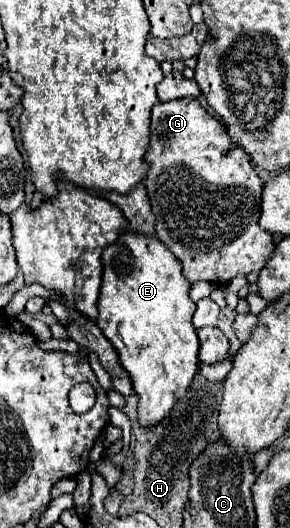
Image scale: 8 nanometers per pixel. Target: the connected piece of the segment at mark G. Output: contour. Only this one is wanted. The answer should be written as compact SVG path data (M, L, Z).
M198 99L158 101L152 107L150 145L144 161L148 163L144 185L156 215L154 233L182 263L182 273L190 283L210 281L226 285L240 273L262 269L274 249L272 235L258 225L262 181L250 165L250 157L232 141L226 127L200 107Z

